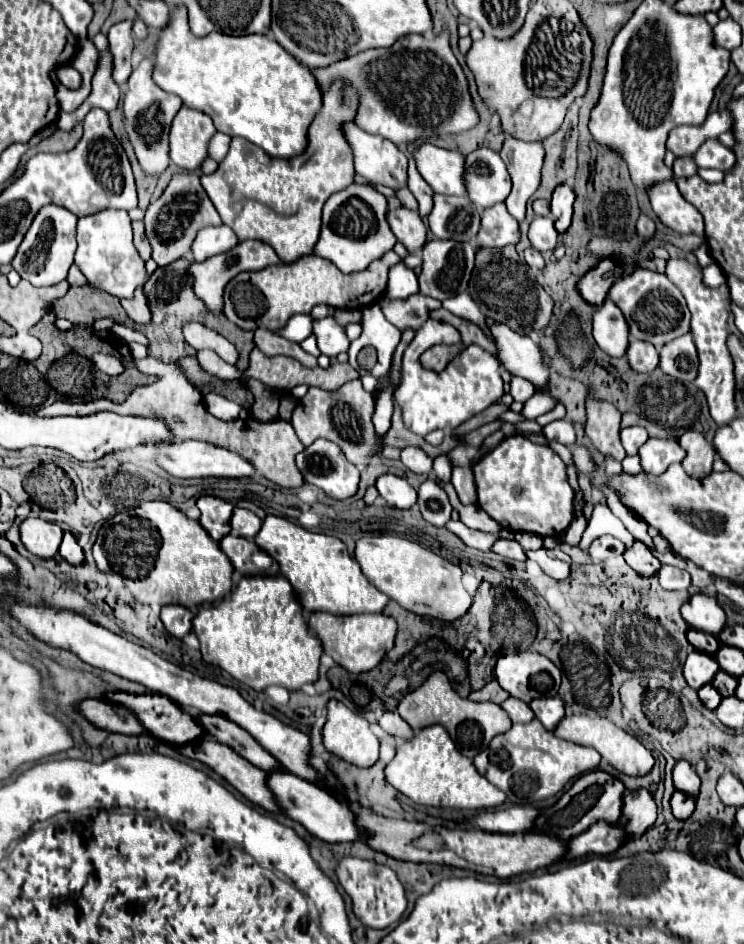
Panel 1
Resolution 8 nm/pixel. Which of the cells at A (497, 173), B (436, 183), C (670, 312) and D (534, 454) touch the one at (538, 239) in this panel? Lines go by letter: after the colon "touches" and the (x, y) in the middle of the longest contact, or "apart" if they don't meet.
A: apart
B: apart
C: apart
D: apart

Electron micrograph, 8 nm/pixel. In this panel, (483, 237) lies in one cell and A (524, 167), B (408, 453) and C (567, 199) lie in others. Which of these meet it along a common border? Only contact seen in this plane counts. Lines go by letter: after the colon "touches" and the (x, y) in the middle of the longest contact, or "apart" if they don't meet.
A: touches (510, 214)
B: apart
C: apart

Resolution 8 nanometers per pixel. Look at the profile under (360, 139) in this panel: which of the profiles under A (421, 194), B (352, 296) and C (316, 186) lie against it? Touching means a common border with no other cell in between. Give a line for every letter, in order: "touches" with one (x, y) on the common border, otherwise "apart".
A: touches (406, 172)
B: apart
C: touches (347, 144)

